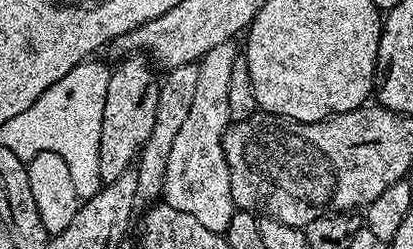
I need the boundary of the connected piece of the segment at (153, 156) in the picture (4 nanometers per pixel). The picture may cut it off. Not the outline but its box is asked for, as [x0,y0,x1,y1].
[137,63,198,202]

